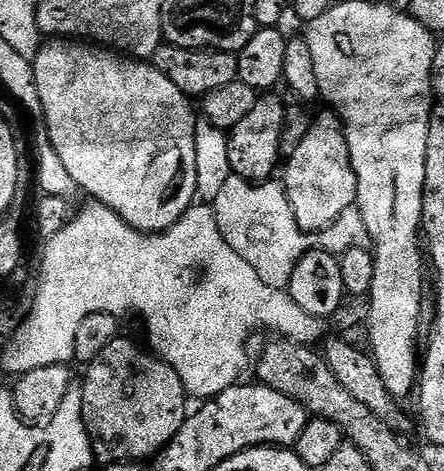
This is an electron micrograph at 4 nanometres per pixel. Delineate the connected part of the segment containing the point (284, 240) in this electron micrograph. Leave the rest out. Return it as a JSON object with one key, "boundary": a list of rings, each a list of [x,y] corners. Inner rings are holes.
{"boundary":[[[232,174],[228,182],[224,182],[220,194],[216,194],[212,207],[224,242],[228,242],[228,246],[232,246],[264,282],[286,290],[290,287],[292,270],[296,270],[300,257],[311,251],[312,244],[311,237],[296,222],[285,183],[278,181],[277,184],[276,181],[271,178],[255,182]]]}

